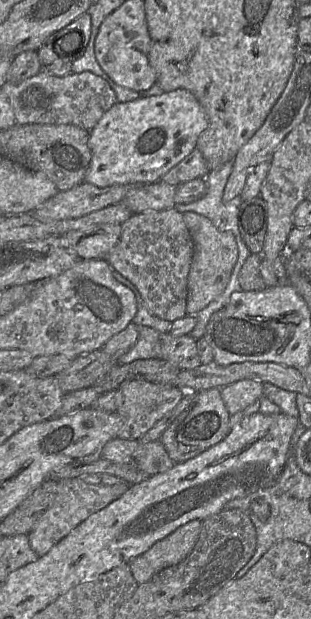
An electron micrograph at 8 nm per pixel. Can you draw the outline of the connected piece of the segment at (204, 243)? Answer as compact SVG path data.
M184 212L184 221L192 236L194 254L188 275L186 312L198 314L225 290L238 258L238 246L232 232L219 230L207 217Z

